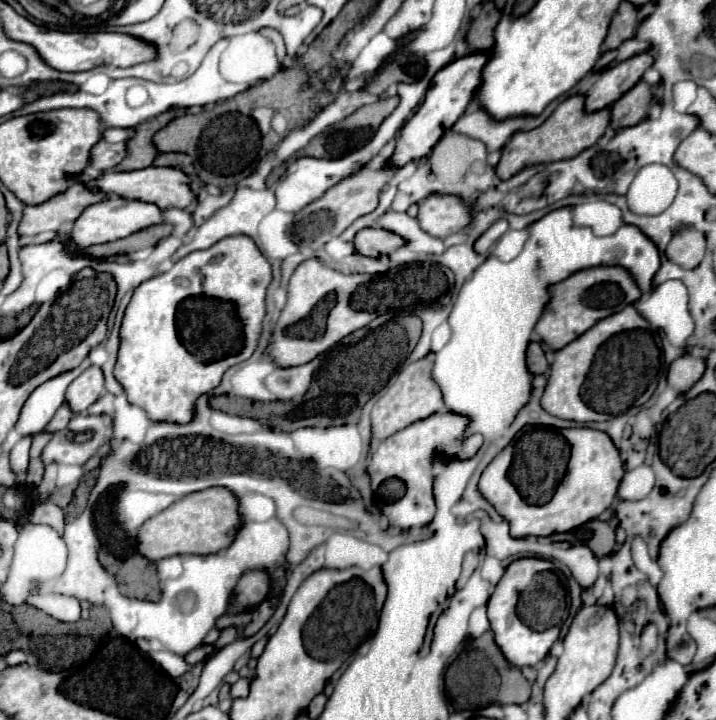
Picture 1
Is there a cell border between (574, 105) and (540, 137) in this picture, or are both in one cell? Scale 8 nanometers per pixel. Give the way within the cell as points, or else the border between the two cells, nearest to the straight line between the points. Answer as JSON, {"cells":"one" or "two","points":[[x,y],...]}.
{"cells":"one","points":[[561,117]]}

